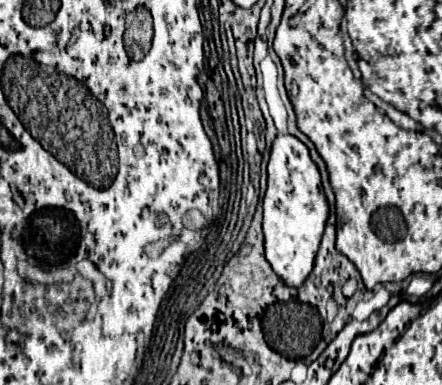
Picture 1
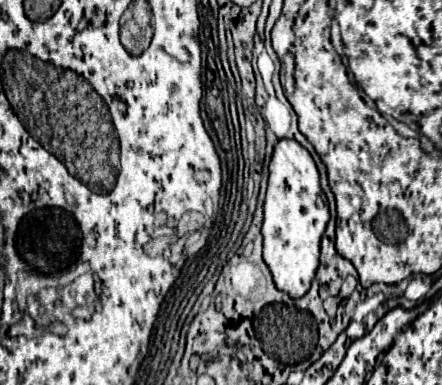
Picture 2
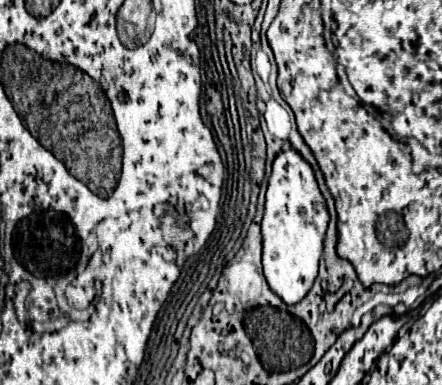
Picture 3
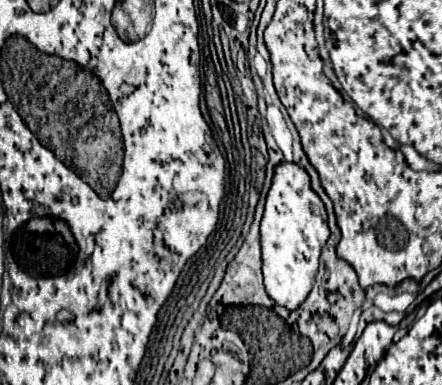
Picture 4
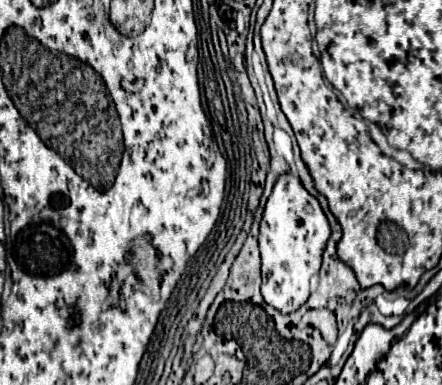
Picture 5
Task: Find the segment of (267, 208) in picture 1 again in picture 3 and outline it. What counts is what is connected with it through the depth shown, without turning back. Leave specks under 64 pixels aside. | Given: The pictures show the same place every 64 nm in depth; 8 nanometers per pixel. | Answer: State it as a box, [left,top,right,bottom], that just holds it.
[262,148,328,306]

